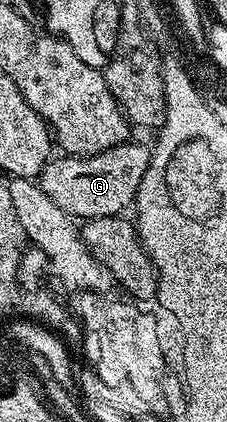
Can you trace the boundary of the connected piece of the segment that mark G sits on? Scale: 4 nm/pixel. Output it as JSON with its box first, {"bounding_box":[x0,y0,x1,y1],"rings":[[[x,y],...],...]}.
{"bounding_box":[37,141,151,221],"rings":[[[128,141],[113,149],[105,149],[96,155],[68,155],[52,158],[43,166],[37,176],[39,188],[54,203],[61,205],[61,209],[66,215],[79,221],[109,217],[110,215],[123,215],[126,212],[126,207],[128,210],[134,204],[135,194],[141,185],[141,177],[145,177],[145,169],[149,169],[149,161],[151,160],[151,147],[148,144],[135,142]]]}

